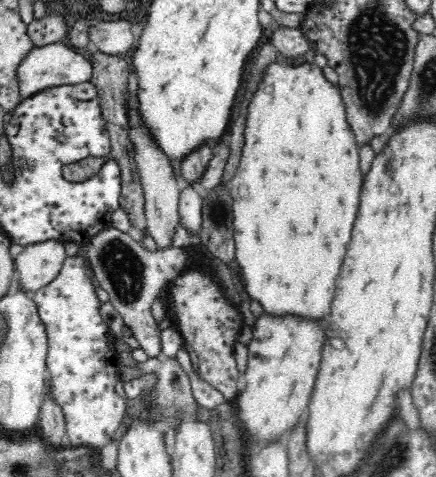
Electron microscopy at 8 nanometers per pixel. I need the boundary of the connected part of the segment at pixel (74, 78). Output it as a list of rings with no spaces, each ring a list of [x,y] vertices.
[[[56,43],[35,47],[32,48],[30,54],[24,58],[24,62],[18,68],[20,94],[25,99],[30,95],[46,90],[46,88],[66,86],[66,84],[84,84],[84,82],[91,82],[92,75],[92,63],[70,45],[66,46],[64,43]]]

